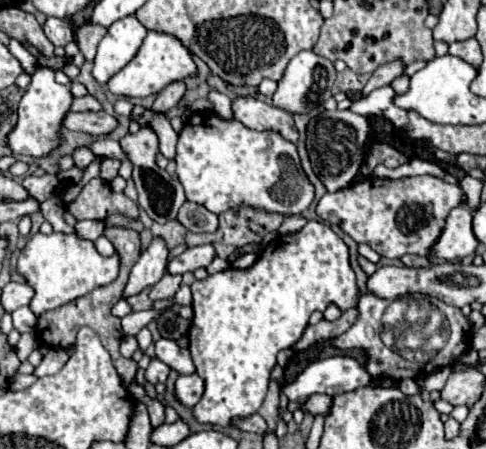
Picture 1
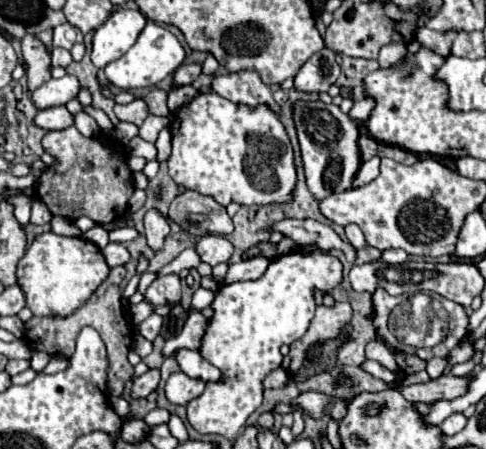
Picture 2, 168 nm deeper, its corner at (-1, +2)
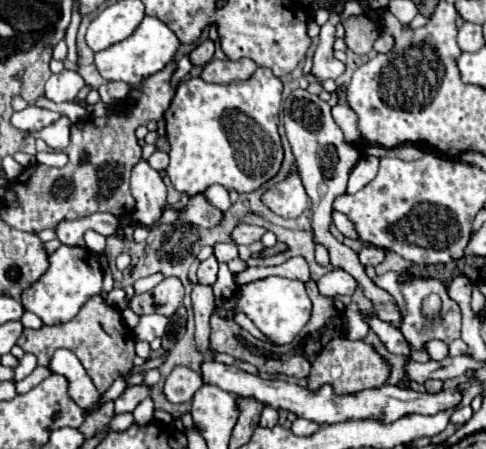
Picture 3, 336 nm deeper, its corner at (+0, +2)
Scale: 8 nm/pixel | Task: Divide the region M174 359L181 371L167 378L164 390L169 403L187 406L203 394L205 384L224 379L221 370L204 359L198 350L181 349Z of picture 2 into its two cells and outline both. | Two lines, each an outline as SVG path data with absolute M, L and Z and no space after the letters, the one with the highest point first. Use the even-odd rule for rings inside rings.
M181 349L177 351L174 359L179 363L178 365L180 365L183 373L186 373L189 377L199 379L205 384L222 381L224 379L221 370L211 365L207 359L204 359L198 350Z
M179 371L167 378L164 390L169 403L187 406L193 399L203 394L205 383Z

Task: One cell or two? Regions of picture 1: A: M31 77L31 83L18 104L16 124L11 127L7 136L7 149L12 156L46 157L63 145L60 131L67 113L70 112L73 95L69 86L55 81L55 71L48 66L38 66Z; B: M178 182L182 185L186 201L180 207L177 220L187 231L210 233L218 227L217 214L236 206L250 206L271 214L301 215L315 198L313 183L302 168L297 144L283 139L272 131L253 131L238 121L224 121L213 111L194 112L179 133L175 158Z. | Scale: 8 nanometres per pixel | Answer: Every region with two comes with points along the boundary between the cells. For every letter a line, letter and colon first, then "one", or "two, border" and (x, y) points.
A: one
B: two, border (187, 200), (202, 204), (216, 214)

